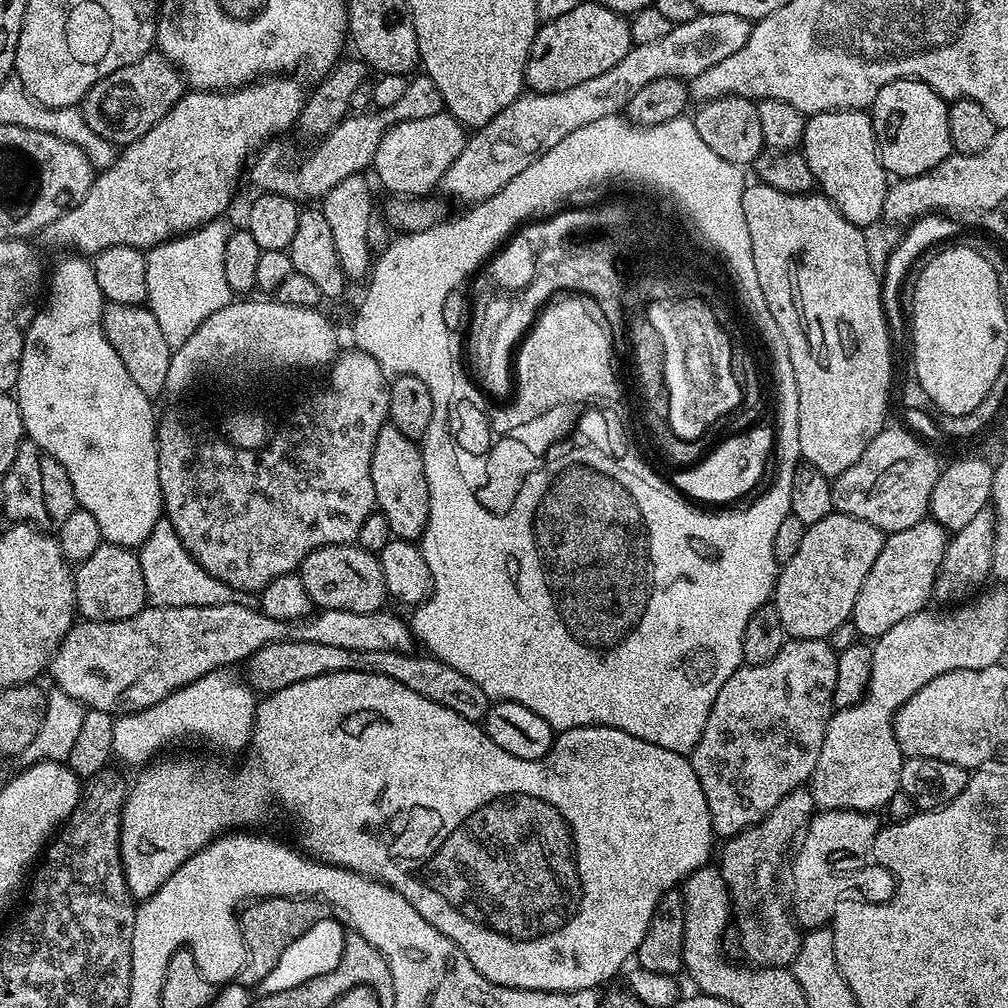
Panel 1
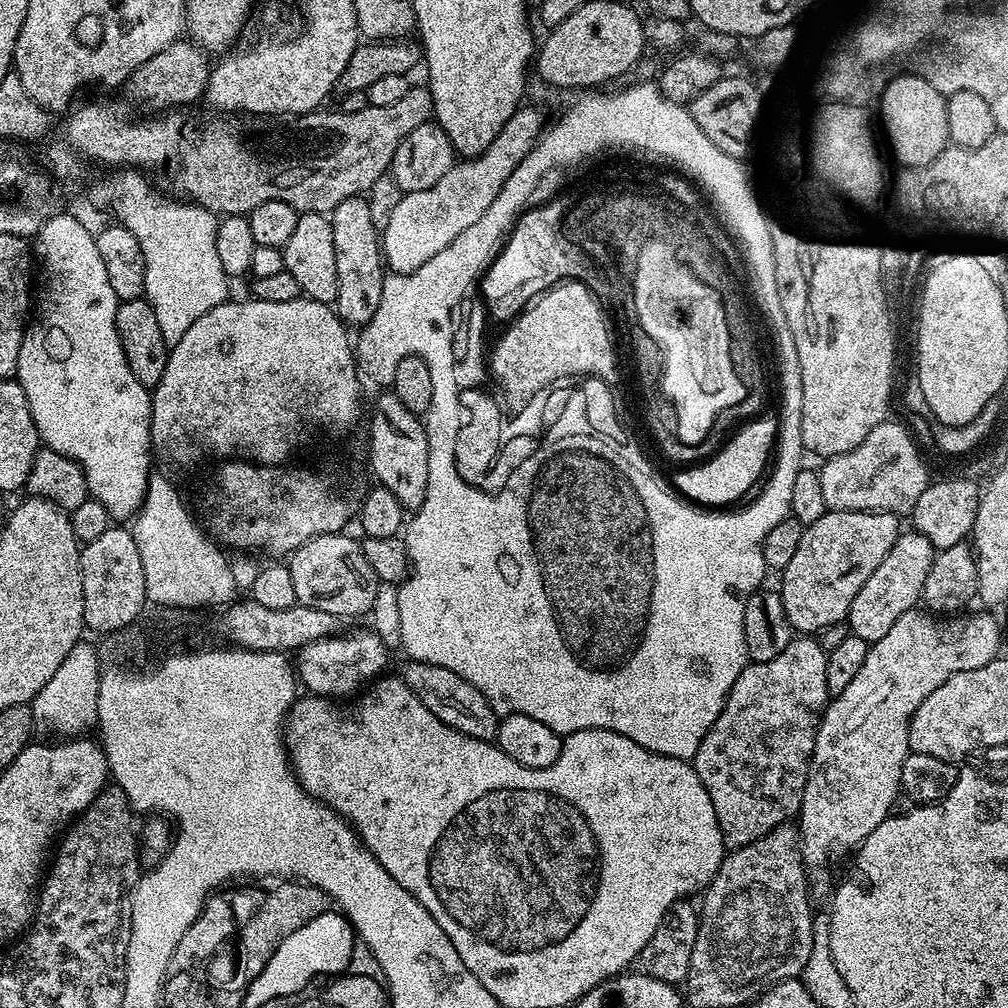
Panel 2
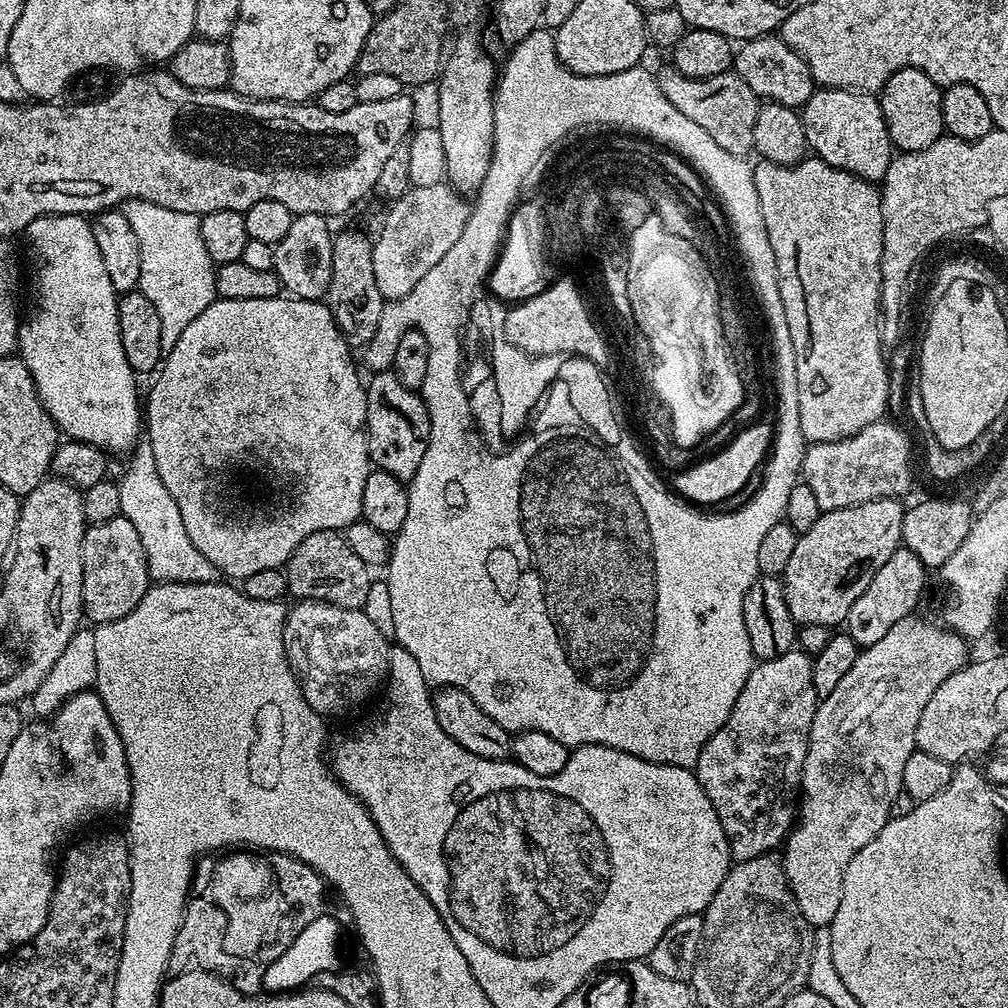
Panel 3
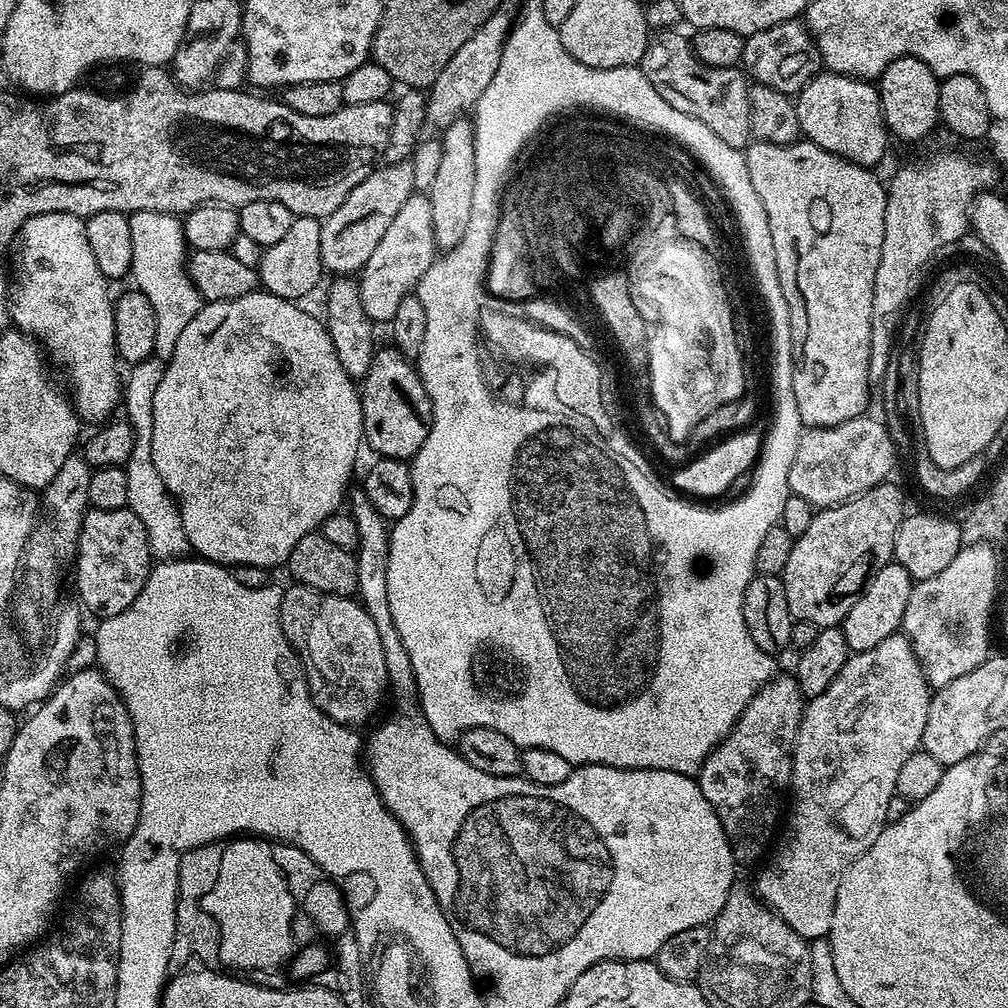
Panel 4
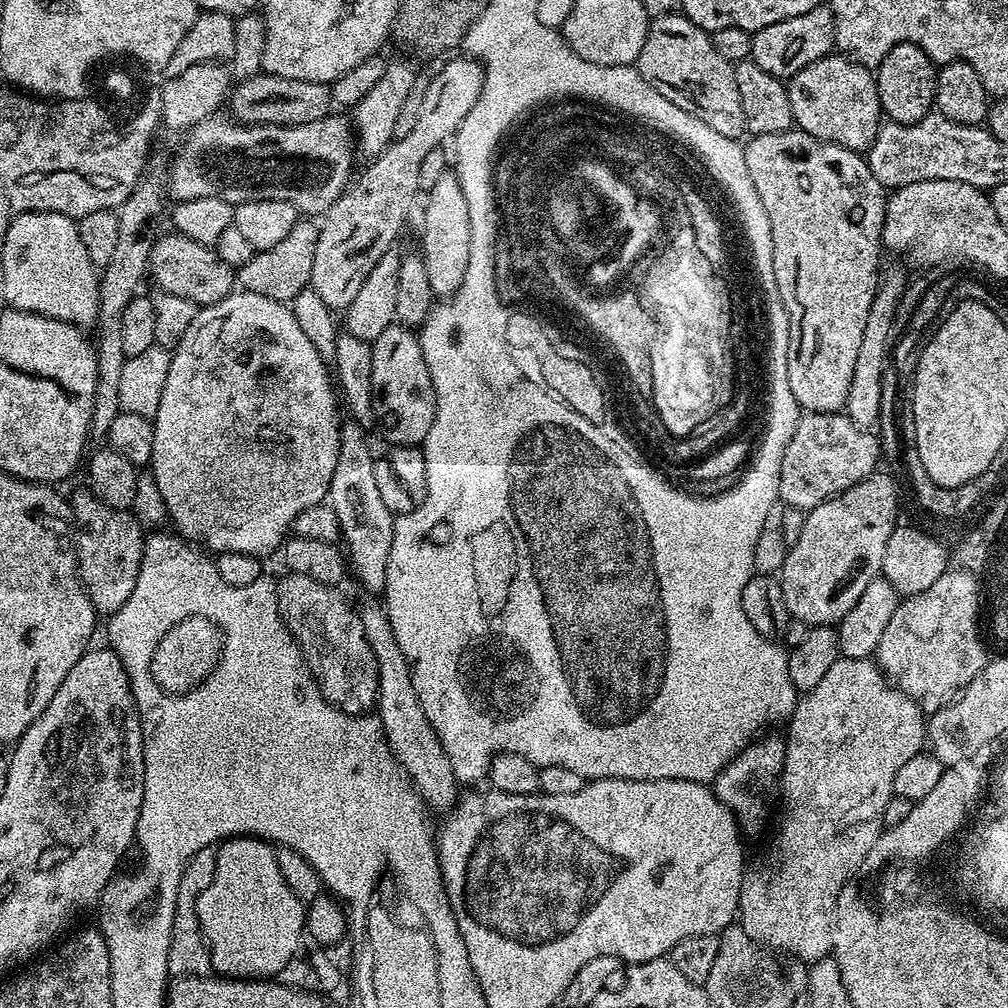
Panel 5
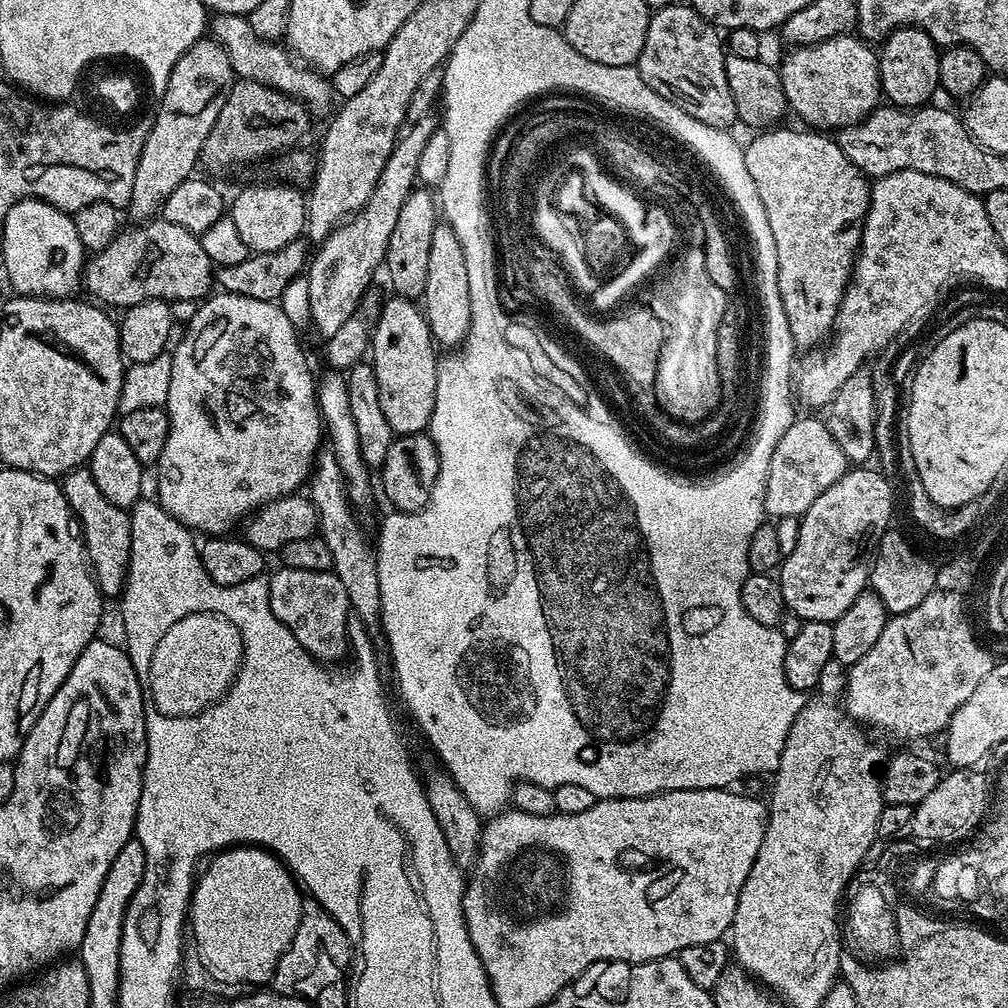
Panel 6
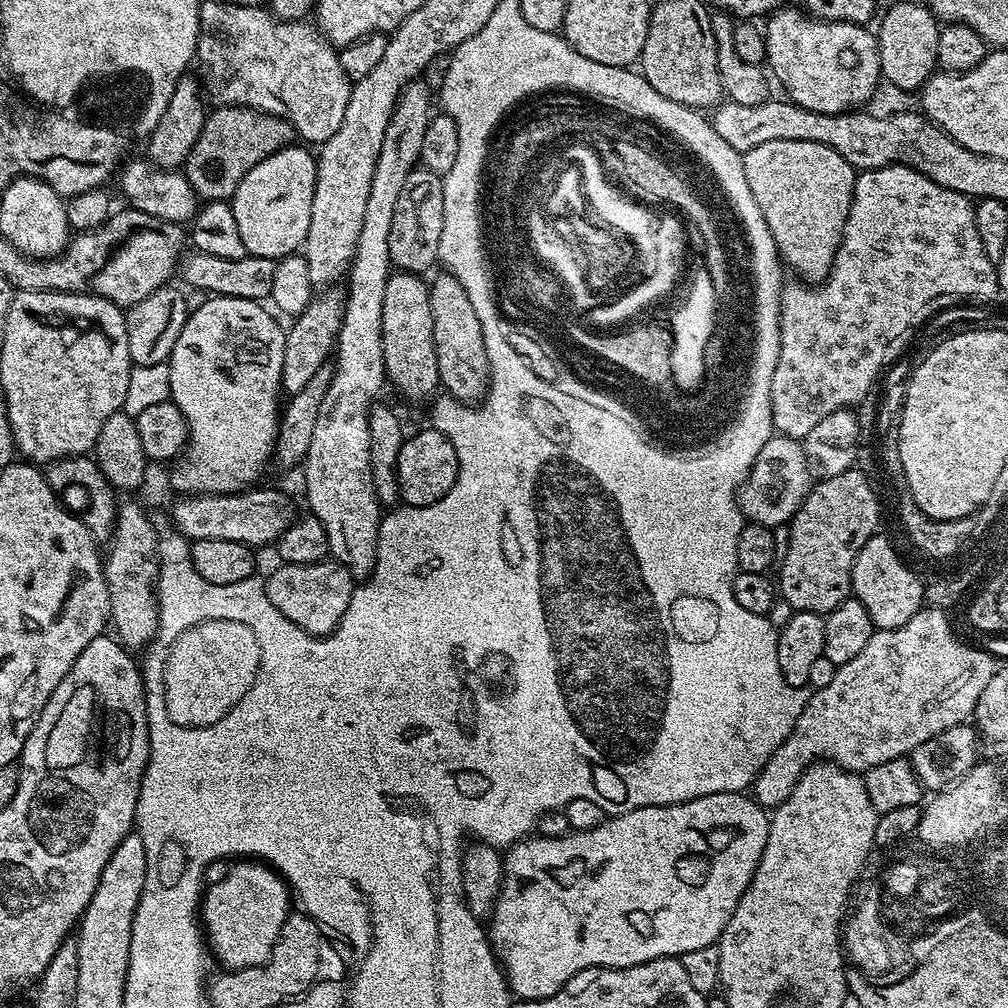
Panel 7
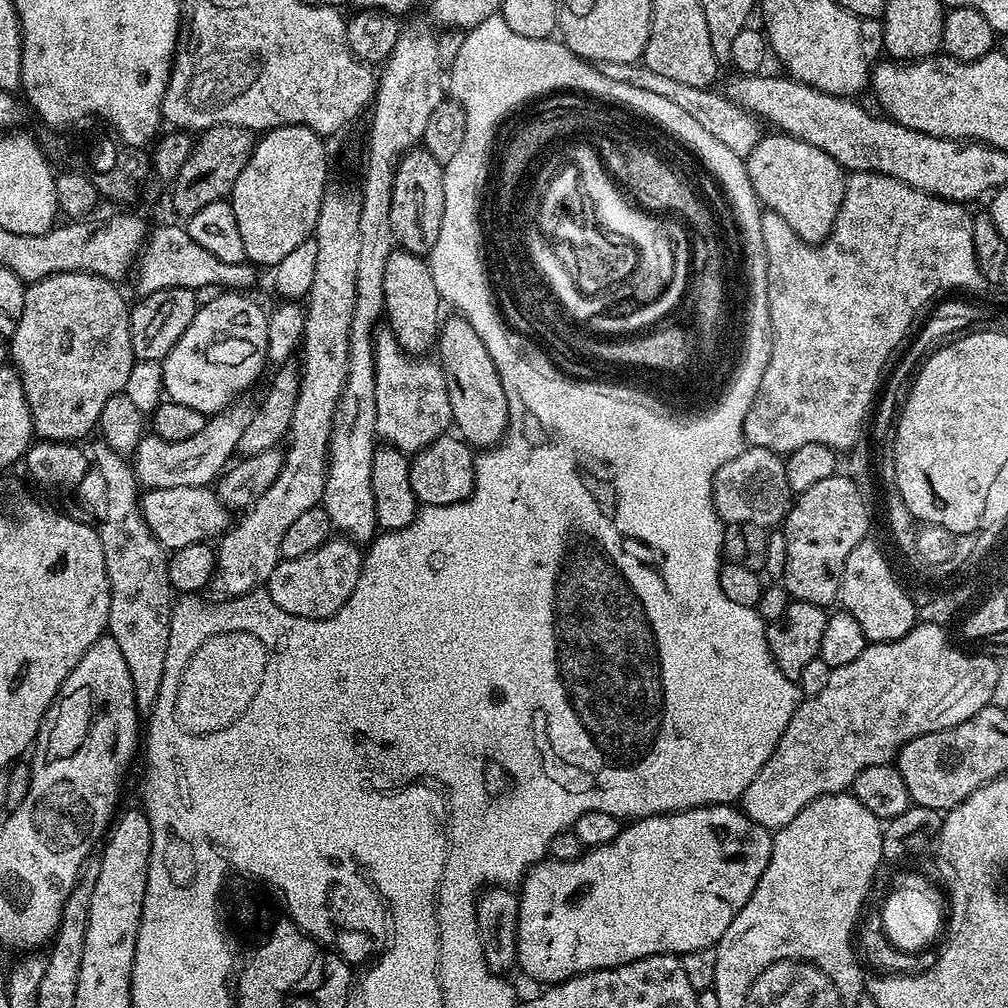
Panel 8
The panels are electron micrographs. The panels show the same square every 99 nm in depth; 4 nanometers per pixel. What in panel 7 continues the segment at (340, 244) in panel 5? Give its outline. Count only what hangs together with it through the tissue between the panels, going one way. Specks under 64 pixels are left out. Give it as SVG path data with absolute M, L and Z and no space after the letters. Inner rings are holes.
M328 286L319 293L318 298L313 299L306 306L303 313L291 321L292 329L289 327L284 334L284 361L282 362L281 389L289 397L296 396L318 374L323 364L329 363L336 347L336 336L342 326L344 317L345 289L340 286Z

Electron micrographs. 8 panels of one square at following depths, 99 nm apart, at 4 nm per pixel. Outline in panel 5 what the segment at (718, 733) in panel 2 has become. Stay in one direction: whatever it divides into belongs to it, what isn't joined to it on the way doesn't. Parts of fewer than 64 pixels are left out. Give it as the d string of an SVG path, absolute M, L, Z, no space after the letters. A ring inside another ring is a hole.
M767 736L747 744L710 784L712 793L720 799L722 806L731 810L736 818L736 825L745 837L763 834L764 827L772 816L772 807L778 804L780 796L780 776L784 773L785 737Z

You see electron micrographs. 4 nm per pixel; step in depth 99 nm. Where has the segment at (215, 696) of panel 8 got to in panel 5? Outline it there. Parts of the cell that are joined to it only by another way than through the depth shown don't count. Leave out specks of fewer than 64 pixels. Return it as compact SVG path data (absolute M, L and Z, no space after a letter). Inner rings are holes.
M204 612L187 613L173 621L165 633L153 645L150 662L150 679L163 695L171 699L185 699L199 691L204 683L214 677L216 669L223 664L227 653L227 633L220 623Z

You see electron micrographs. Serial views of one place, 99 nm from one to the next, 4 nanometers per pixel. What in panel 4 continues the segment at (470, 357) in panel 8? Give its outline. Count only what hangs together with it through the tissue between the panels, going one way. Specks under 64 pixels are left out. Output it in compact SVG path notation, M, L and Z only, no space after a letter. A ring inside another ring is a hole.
M457 118L454 123L443 129L440 145L442 159L434 182L426 189L434 222L434 242L437 249L447 250L462 242L466 225L470 222L470 205L474 194L474 130L472 120Z

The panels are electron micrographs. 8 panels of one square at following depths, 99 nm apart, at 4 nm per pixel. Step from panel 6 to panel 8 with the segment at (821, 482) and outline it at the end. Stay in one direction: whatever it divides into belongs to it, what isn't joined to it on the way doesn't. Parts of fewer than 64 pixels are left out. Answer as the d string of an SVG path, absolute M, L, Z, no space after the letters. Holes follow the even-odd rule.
M745 447L730 462L726 462L712 477L712 501L725 524L754 522L754 526L771 529L788 515L794 493L786 482L789 465L778 452L765 448Z

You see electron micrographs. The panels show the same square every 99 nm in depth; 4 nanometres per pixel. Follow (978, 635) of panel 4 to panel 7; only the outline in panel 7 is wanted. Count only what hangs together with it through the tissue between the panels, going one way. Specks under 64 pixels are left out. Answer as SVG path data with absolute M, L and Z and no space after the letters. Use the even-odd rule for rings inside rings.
M922 608L914 614L914 618L910 618L910 622L906 622L906 626L881 628L873 631L870 642L866 642L866 647L862 649L862 654L858 654L858 658L850 658L850 662L839 665L833 671L830 682L819 685L815 689L817 692L813 691L809 695L798 722L794 722L794 730L786 738L786 742L782 746L778 746L778 750L774 750L774 754L768 759L766 766L756 776L756 783L750 789L756 803L765 810L776 809L794 790L794 786L801 774L811 764L823 761L825 758L831 763L839 764L840 767L845 768L848 772L863 774L869 772L874 766L879 766L881 762L890 762L899 756L907 757L918 746L922 746L922 742L930 742L930 738L934 738L934 734L942 734L942 730L950 730L950 726L958 726L965 723L975 713L978 698L982 694L982 690L986 690L987 684L990 683L990 678L994 678L998 664L994 657L990 653L984 652L980 646L956 644L956 641L947 639L946 631L947 627L940 613L925 612Z

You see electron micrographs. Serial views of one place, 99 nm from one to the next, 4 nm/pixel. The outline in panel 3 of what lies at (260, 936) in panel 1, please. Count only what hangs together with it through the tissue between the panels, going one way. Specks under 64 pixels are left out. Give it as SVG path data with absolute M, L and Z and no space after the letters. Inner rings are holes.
M272 852L267 855L266 861L271 867L277 878L278 890L280 891L281 901L289 910L285 909L277 918L274 939L271 944L267 944L259 949L256 958L241 958L237 961L234 970L232 983L241 990L250 990L252 986L256 988L262 986L263 976L266 967L274 963L277 958L282 956L286 949L298 938L298 935L314 920L325 915L326 908L326 881L323 876L309 866L293 856L286 855L284 852Z

